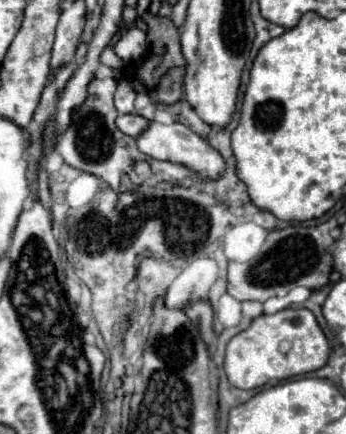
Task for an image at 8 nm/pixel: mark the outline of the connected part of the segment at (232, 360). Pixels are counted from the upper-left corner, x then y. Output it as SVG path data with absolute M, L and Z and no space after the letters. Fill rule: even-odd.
M283 309L275 315L257 317L249 329L229 341L225 373L231 385L255 389L271 381L283 381L321 369L327 363L329 351L329 341L309 309Z

